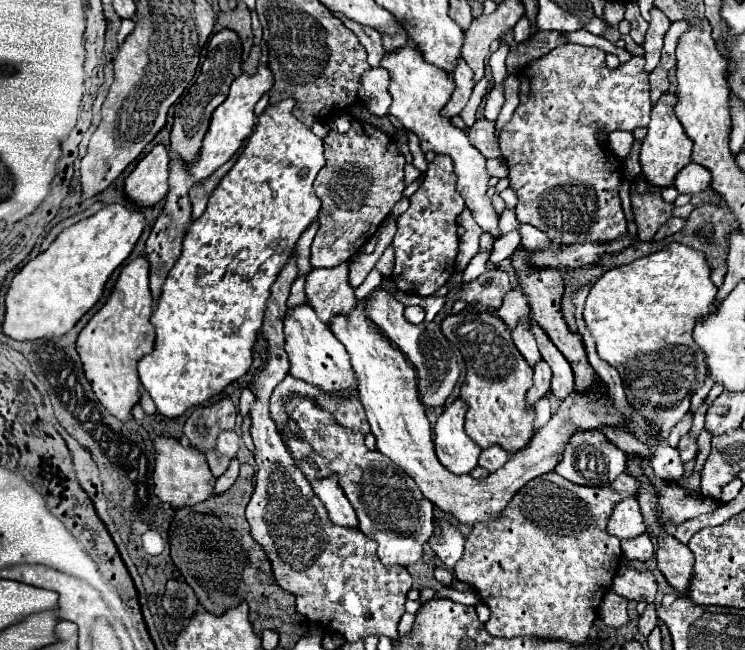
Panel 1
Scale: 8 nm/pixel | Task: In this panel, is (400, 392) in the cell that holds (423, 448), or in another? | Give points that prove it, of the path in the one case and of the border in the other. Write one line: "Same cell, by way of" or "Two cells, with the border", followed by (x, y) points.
Same cell, by way of (405, 407)

